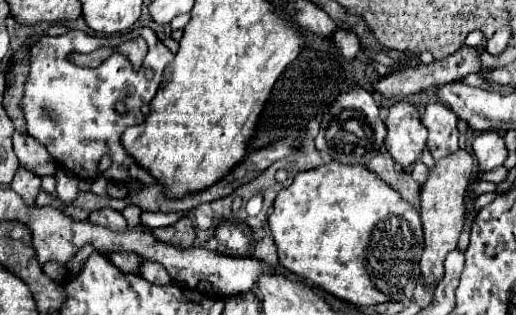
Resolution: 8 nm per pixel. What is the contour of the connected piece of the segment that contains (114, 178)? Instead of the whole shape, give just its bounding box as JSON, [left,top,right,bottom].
[22,28,174,186]

